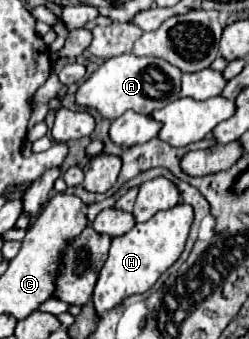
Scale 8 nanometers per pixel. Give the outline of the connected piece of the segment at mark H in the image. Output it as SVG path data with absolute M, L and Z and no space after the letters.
M176 204L170 210L154 214L148 222L136 224L128 234L114 238L92 294L96 314L120 306L122 300L128 296L144 294L180 258L184 242L190 232L192 218L194 218L192 206Z

